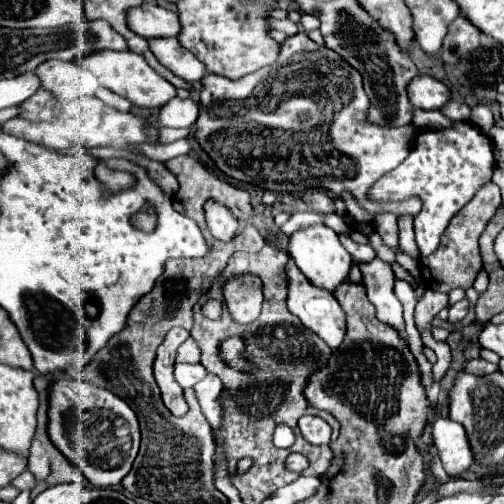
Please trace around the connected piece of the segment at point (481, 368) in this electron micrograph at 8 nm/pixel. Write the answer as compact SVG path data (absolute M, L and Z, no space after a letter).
M471 359L465 363L465 371L467 373L473 373L473 375L487 375L487 373L495 373L499 371L499 365L497 363L489 363L485 359Z

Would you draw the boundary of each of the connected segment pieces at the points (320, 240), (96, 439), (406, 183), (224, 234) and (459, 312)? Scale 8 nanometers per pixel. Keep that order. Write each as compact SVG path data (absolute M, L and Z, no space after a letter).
M319 223L319 225L311 225L311 227L303 227L303 229L295 231L289 237L287 251L293 257L295 265L305 273L305 277L309 277L309 281L319 287L325 287L327 291L333 291L335 285L349 279L351 257L347 257L347 251L343 249L337 233L333 229L329 229L327 225Z
M59 379L49 393L49 437L95 487L121 483L139 451L139 423L133 409L107 389L77 379Z
M455 121L447 129L421 131L409 157L373 185L371 199L401 201L411 195L423 199L423 209L415 215L415 243L421 257L427 257L439 247L439 239L453 215L491 179L493 165L495 157L491 139L473 123Z
M207 201L205 217L207 217L207 225L209 225L211 233L217 239L223 239L223 241L233 239L233 235L237 231L237 219L231 213L227 213L227 209L223 209L223 205L219 205L215 201Z
M467 297L461 299L461 301L457 301L457 303L453 303L453 305L449 305L449 321L451 323L461 321L467 313L469 313L469 299Z

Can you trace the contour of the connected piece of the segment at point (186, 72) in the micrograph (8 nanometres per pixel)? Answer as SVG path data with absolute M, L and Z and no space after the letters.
M155 37L147 39L147 43L151 53L169 71L173 71L177 77L185 81L201 81L207 73L205 65L195 61L195 57L191 57L191 53L187 53L187 49L183 49L175 37Z

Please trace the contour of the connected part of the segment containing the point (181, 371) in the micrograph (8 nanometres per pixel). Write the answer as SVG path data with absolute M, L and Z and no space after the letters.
M175 363L175 379L177 383L187 389L187 387L193 387L195 383L199 383L203 377L207 375L205 367L201 363L197 365L189 365L189 363Z

